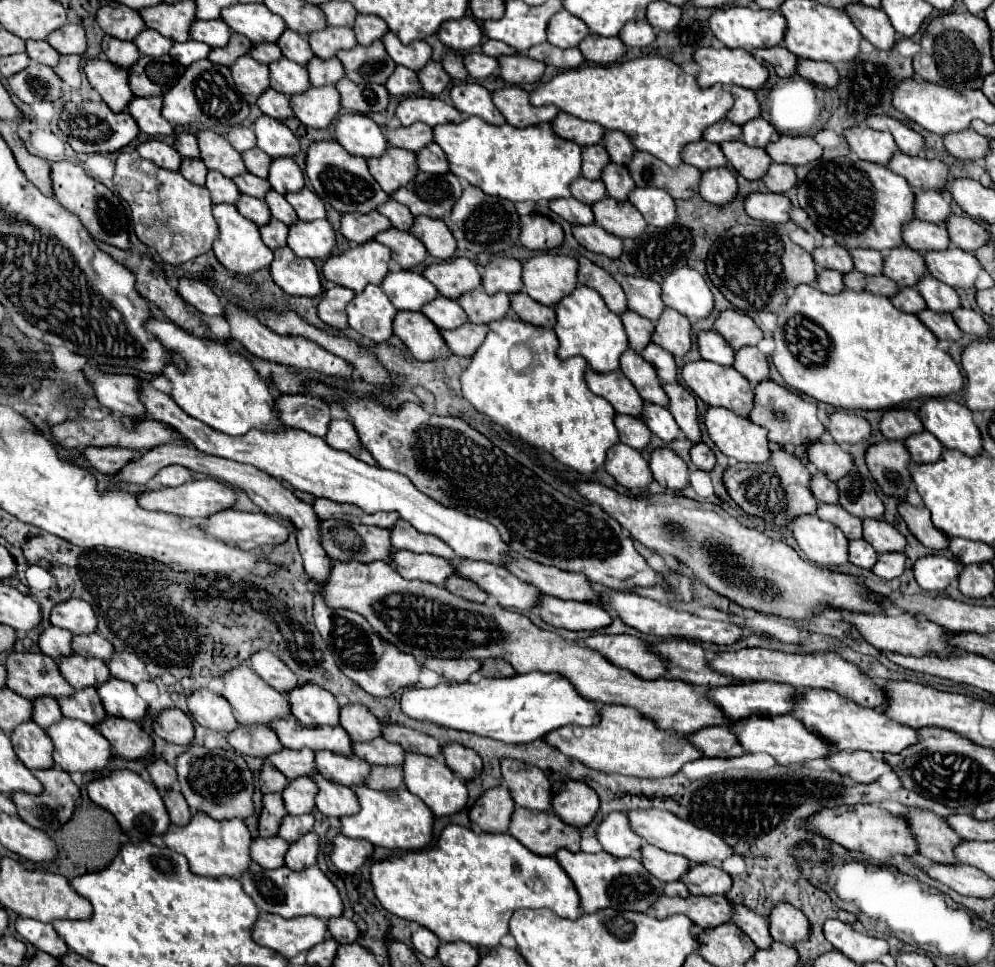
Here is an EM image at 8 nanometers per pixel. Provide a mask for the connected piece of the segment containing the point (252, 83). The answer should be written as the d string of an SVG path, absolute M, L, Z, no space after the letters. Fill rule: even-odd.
M241 56L235 64L229 66L229 70L241 94L257 98L265 88L269 88L269 68L251 56Z

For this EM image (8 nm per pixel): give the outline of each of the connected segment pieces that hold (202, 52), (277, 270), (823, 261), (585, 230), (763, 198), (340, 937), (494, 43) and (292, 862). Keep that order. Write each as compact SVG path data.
M187 40L187 42L175 42L175 44L171 46L169 56L171 56L175 62L179 62L179 64L189 66L189 64L195 62L195 60L207 58L209 50L211 50L211 48L209 48L207 44L203 44L203 42Z
M287 246L283 248L275 248L273 250L273 262L269 266L269 272L271 272L271 278L273 282L283 288L287 294L293 294L293 296L319 296L323 292L321 288L321 280L319 280L319 272L315 268L315 264L309 260L309 258L299 258L295 256Z
M835 244L831 248L823 248L823 246L821 248L815 248L811 252L811 256L813 256L813 262L815 262L817 270L831 268L831 270L837 270L841 274L853 270L851 254L843 246L839 246L839 244Z
M577 224L577 226L573 226L573 236L587 250L597 252L597 254L605 254L609 258L617 258L623 252L621 238L611 236L609 232L605 232L597 224L589 224L589 226Z
M755 192L743 198L743 208L753 220L763 222L787 222L789 220L789 198L773 192Z
M337 916L335 920L329 920L327 930L339 944L353 944L359 938L357 926L351 920L343 918L343 916Z
M487 40L481 44L481 52L487 54L487 56L493 56L493 58L499 58L503 54L513 54L515 50L511 46L507 46L505 42L499 42L499 40Z
M315 832L303 834L299 840L291 842L285 852L285 866L291 870L303 870L305 866L313 866L317 860L319 838Z

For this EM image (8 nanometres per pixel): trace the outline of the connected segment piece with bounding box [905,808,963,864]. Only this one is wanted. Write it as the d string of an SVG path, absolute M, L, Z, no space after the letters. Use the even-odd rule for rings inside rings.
M907 808L905 818L915 832L919 852L939 864L957 864L955 860L955 844L961 844L963 838L951 826L945 818L929 812L929 810L917 810Z

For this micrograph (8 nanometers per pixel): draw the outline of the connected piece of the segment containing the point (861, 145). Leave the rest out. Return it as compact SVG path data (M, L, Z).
M855 126L843 130L843 138L847 140L851 152L867 162L887 164L893 152L897 150L897 144L889 132L877 132L871 128Z

